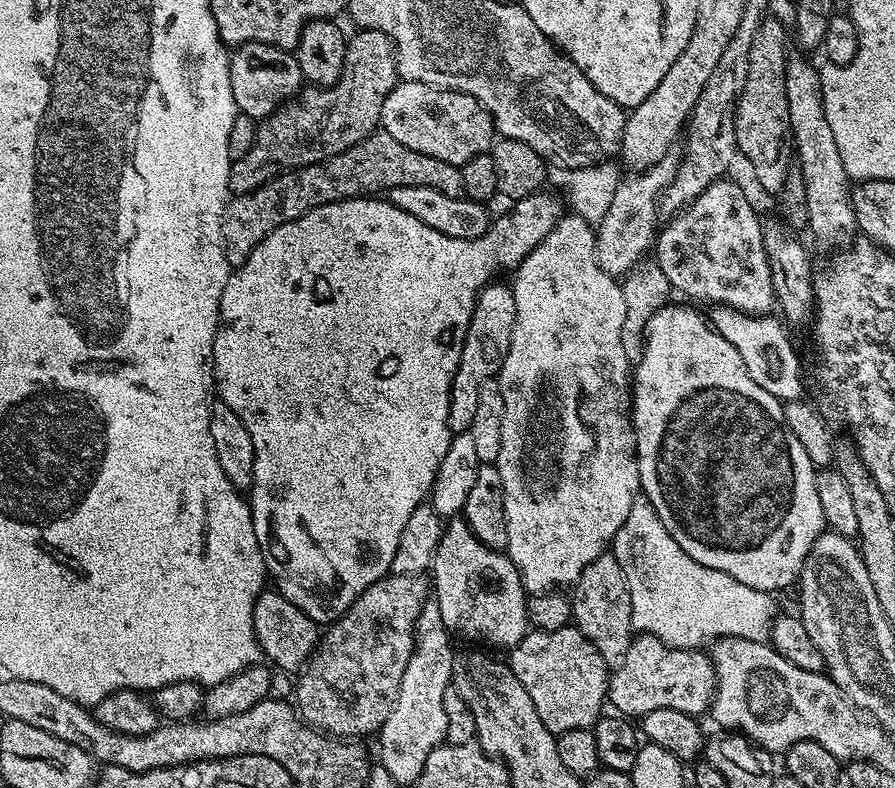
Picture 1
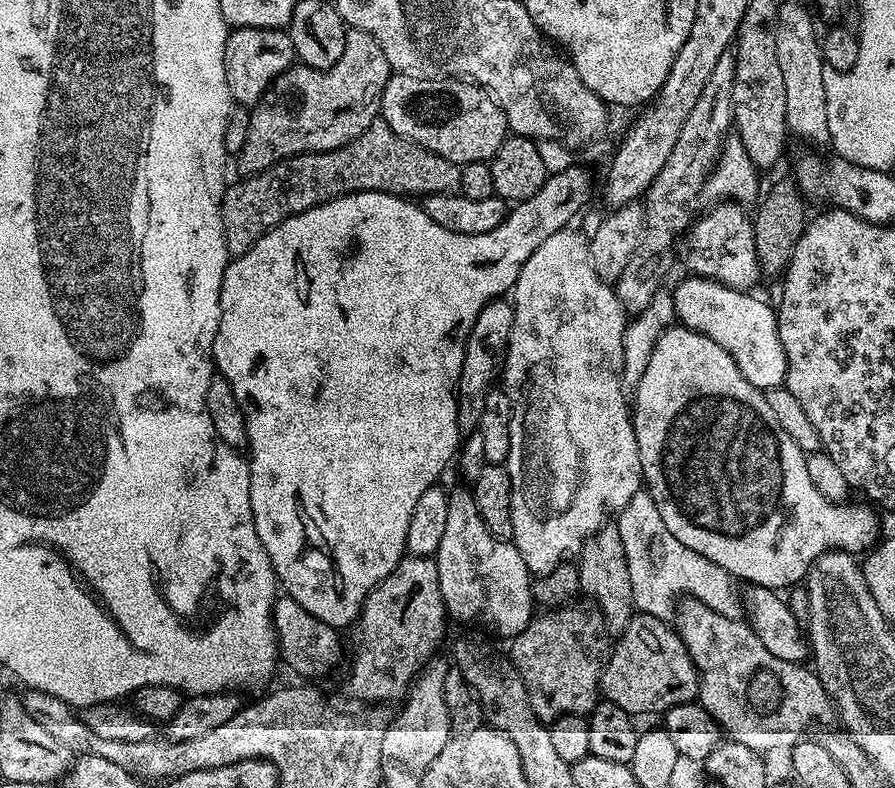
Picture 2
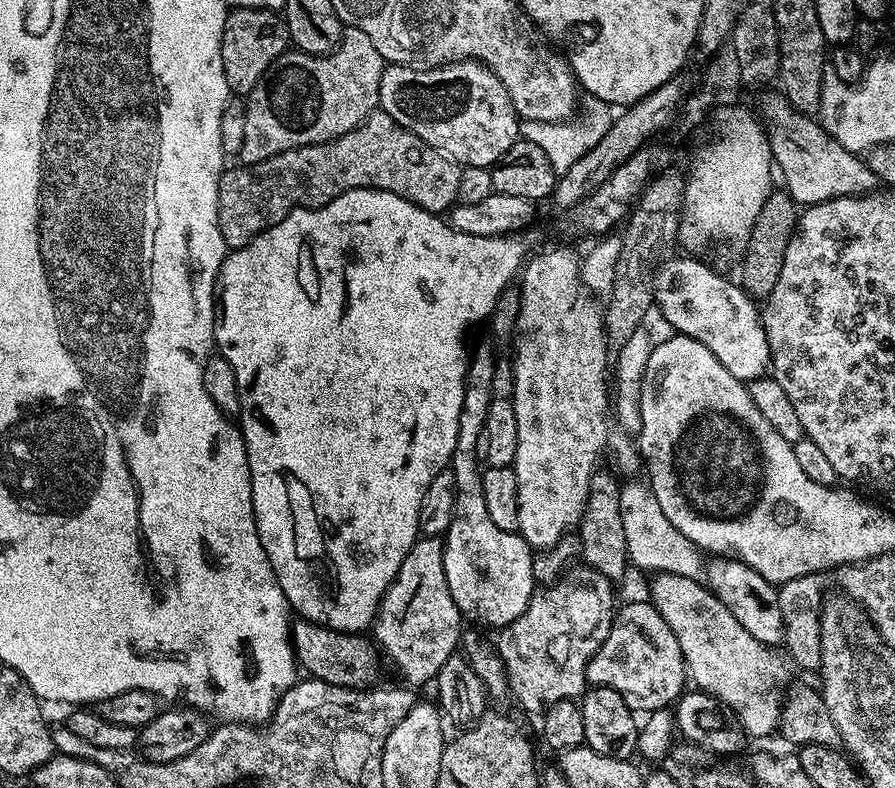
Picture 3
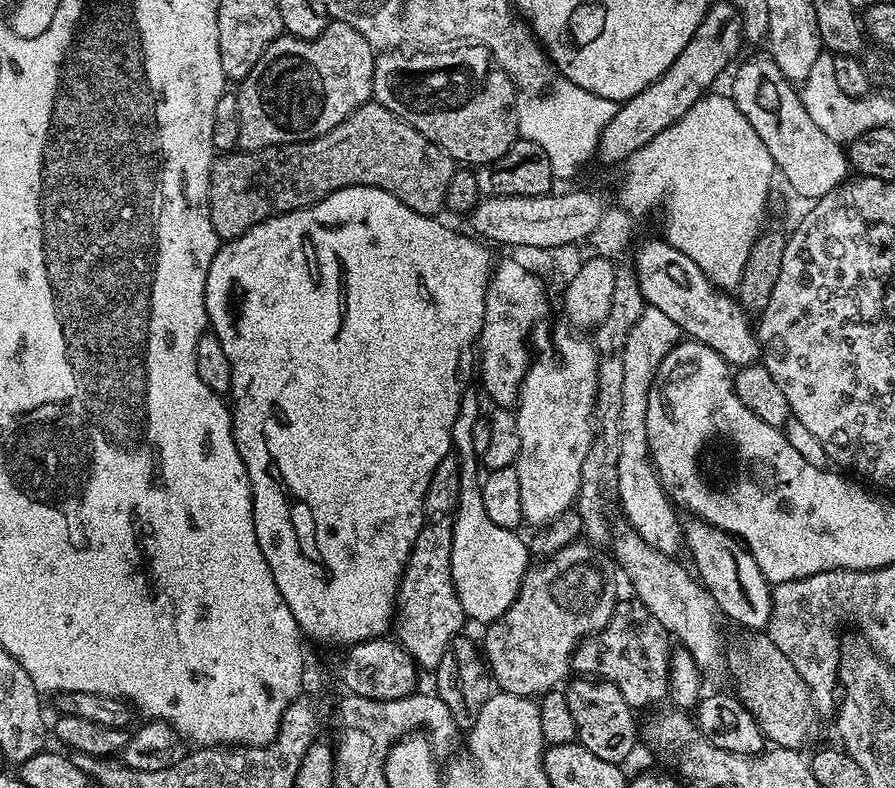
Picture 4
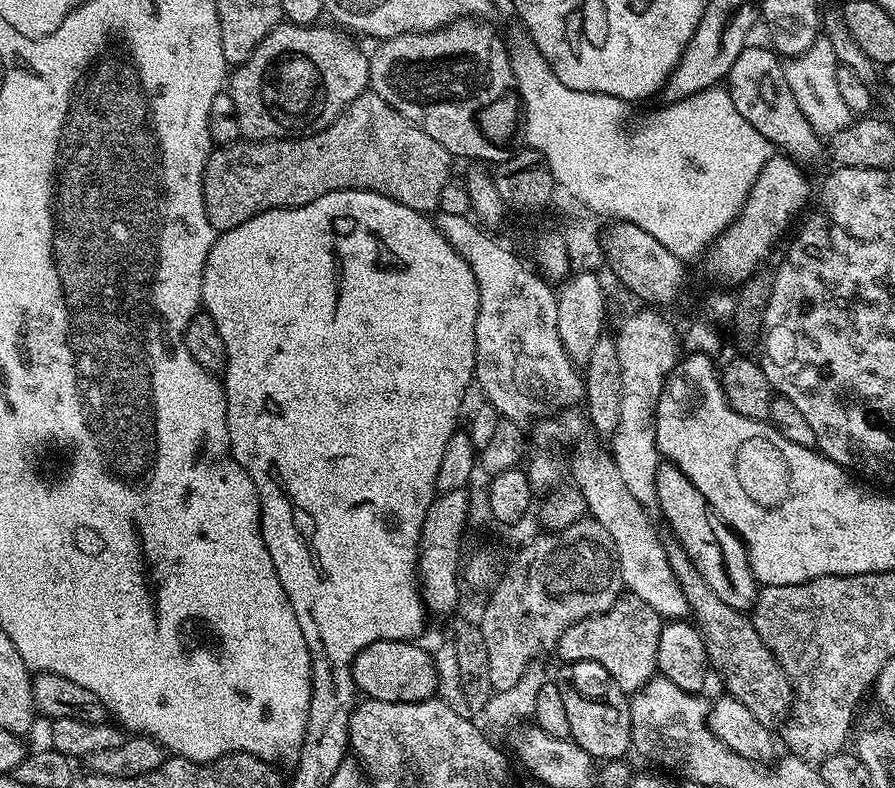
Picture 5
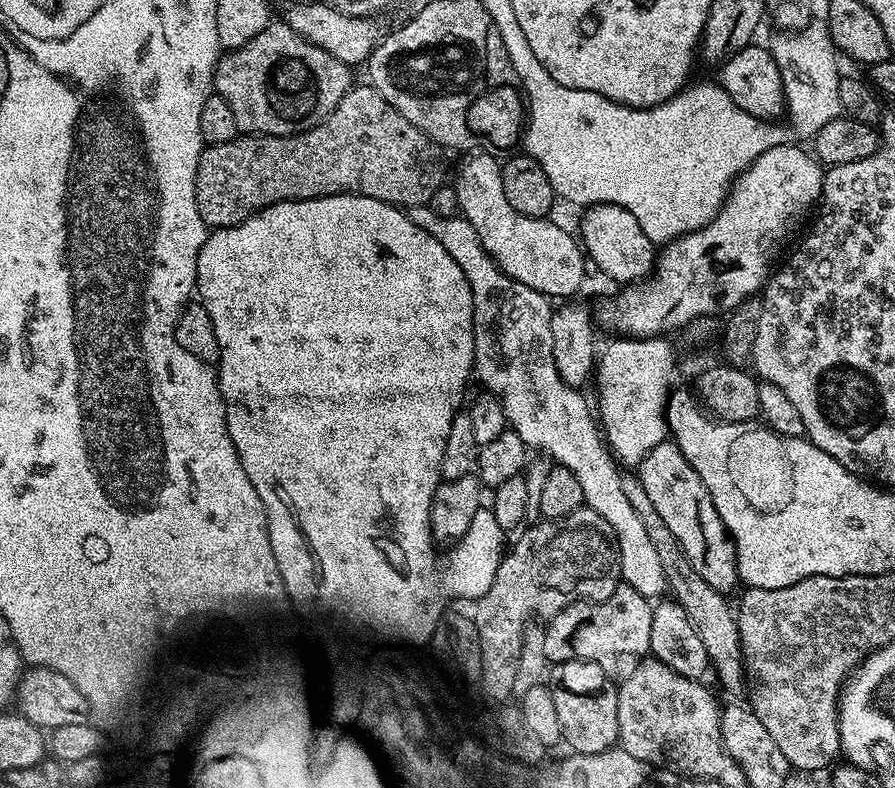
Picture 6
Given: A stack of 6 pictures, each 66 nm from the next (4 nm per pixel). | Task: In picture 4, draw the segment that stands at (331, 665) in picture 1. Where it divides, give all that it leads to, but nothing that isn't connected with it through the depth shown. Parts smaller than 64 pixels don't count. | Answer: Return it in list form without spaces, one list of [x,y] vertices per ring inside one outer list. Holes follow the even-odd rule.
[[[436,518],[420,529],[408,561],[404,563],[404,573],[398,589],[398,623],[394,632],[397,632],[395,635],[400,645],[412,655],[421,669],[435,670],[448,644],[461,635],[460,627],[466,624],[462,602],[458,602],[452,581],[451,549],[451,519]]]

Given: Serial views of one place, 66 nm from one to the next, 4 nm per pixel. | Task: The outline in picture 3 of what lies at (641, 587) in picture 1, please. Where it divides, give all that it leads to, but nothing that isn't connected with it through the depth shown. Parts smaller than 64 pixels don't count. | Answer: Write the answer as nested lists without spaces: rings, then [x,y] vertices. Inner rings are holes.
[[[647,483],[627,484],[620,490],[620,509],[622,510],[622,530],[626,530],[626,542],[628,543],[628,559],[633,565],[636,564],[644,572],[651,574],[668,573],[670,575],[699,577],[702,572],[702,560],[700,564],[701,549],[682,534],[682,530],[674,530],[670,518],[662,512],[662,506],[658,506],[658,498],[654,498],[651,487]]]

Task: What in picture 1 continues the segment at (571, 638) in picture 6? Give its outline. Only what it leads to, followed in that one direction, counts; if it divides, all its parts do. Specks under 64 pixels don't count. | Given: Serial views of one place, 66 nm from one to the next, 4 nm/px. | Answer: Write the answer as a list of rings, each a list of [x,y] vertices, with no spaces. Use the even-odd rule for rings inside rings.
[[[636,634],[622,662],[611,669],[606,700],[625,718],[642,718],[650,710],[682,710],[699,717],[711,709],[715,694],[716,668],[707,651],[671,648],[656,636]]]

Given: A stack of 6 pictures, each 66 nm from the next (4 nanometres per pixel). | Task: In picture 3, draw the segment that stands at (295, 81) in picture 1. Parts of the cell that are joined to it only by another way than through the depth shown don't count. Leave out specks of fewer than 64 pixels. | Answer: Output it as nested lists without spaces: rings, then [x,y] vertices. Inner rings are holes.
[[[237,8],[229,11],[222,34],[222,70],[226,74],[228,91],[232,94],[246,94],[259,82],[262,74],[277,57],[289,51],[288,27],[283,15],[276,10]]]

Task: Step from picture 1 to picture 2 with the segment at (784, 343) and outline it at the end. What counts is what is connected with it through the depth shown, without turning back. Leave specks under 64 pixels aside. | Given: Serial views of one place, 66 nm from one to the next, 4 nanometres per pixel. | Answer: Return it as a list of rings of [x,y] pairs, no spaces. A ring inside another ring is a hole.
[[[685,275],[685,280],[671,289],[675,319],[706,338],[718,342],[742,370],[742,378],[758,390],[779,388],[788,379],[788,359],[776,325],[776,308],[752,296],[751,291],[731,288],[704,276]]]

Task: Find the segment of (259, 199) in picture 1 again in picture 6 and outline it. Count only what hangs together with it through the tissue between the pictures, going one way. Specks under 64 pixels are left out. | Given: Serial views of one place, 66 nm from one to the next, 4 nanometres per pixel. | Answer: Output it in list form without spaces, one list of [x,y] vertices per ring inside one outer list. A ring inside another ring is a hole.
[[[357,83],[338,102],[338,106],[316,128],[292,136],[240,134],[235,140],[209,144],[200,155],[196,175],[198,214],[209,229],[229,228],[240,224],[255,212],[283,200],[313,200],[319,196],[351,194],[378,198],[405,210],[428,204],[434,190],[445,183],[444,156],[441,145],[431,140],[414,122],[410,122],[371,83]]]

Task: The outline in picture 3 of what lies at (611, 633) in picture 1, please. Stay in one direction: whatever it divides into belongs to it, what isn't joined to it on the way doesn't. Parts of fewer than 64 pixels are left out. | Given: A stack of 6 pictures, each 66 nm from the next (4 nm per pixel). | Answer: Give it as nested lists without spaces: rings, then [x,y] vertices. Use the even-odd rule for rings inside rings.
[[[597,470],[590,478],[588,501],[584,516],[578,525],[580,553],[583,563],[592,571],[602,574],[608,581],[618,582],[624,571],[630,568],[626,530],[622,530],[622,510],[620,509],[621,481],[616,481],[610,473]]]

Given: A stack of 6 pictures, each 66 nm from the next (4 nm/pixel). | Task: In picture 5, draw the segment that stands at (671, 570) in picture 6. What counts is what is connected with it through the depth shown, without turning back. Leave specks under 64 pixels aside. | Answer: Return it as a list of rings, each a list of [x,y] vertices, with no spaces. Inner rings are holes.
[[[668,538],[663,543],[666,558],[682,588],[682,594],[686,597],[689,613],[705,642],[709,665],[715,675],[717,672],[720,676],[725,693],[742,702],[758,722],[767,728],[775,729],[786,718],[784,716],[787,712],[789,715],[794,704],[794,689],[788,675],[762,642],[761,635],[751,619],[745,613],[726,605],[726,602],[706,585],[706,580],[698,573],[689,552],[682,547],[680,541]]]

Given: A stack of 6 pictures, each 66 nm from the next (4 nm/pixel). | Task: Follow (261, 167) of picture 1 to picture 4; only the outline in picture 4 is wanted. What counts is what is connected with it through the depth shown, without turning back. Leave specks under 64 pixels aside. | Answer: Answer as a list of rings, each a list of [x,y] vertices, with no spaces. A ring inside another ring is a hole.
[[[332,20],[326,31],[313,40],[285,34],[270,42],[254,70],[238,84],[239,147],[245,152],[257,152],[279,144],[313,140],[334,130],[338,122],[373,99],[376,58],[372,44],[354,26],[346,26],[341,20]]]

